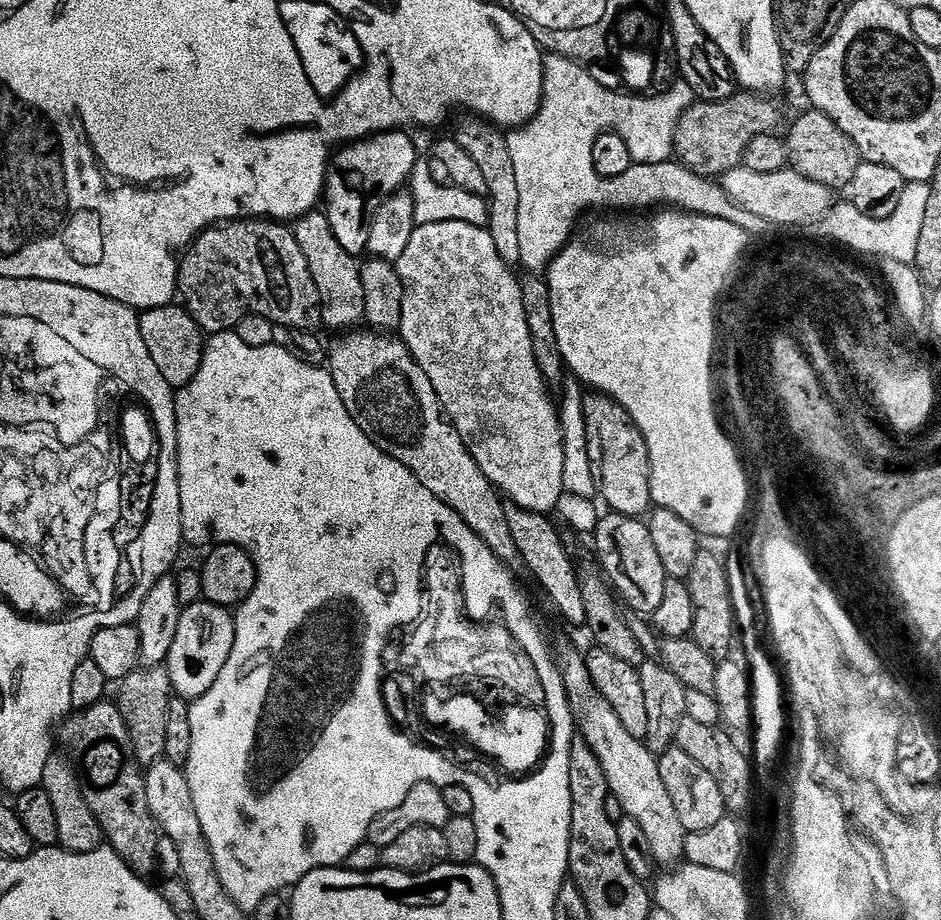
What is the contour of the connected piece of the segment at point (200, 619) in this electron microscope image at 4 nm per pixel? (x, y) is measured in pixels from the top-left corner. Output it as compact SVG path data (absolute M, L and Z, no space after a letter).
M207 602L187 605L180 613L178 634L174 634L174 646L170 646L166 661L173 693L187 702L202 698L202 694L218 682L226 658L230 658L230 650L234 650L235 637L236 621L229 609Z

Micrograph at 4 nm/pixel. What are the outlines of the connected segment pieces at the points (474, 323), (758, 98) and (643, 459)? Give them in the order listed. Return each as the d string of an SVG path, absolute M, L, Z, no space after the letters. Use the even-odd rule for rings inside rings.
M401 190L396 195L387 197L380 206L381 208L376 212L376 217L373 220L371 217L370 220L366 252L369 257L377 260L396 262L400 276L404 277L406 285L403 298L403 316L398 329L401 340L411 350L412 356L422 366L426 376L430 378L431 385L434 386L441 404L444 405L448 419L458 430L462 442L466 442L466 450L470 450L474 462L478 462L482 474L486 474L486 478L490 478L490 482L501 497L507 498L511 503L517 504L519 508L525 508L531 512L551 513L558 508L559 500L565 494L563 486L564 431L560 425L557 401L556 403L552 401L553 393L550 391L548 383L542 378L538 362L534 356L534 346L526 321L525 303L522 302L519 277L516 278L516 272L504 264L504 260L502 260L502 256L500 256L494 243L494 238L487 227L462 221L444 221L418 226L415 218L415 200L411 191L408 190Z
M744 90L722 102L693 103L676 127L675 159L696 175L707 178L723 177L743 163L746 149L754 138L779 129L777 127L782 122L782 110L770 100L773 99Z
M604 393L585 395L583 416L586 418L588 455L596 493L613 512L643 517L649 513L652 503L652 463L645 436L630 414L616 400Z

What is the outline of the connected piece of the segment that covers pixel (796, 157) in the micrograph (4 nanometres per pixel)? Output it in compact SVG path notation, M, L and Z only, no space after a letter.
M807 110L792 124L792 129L786 132L788 142L788 162L789 165L798 174L802 174L806 178L810 178L810 182L818 182L822 186L833 190L847 189L854 178L855 171L858 170L862 163L858 146L854 146L854 142L846 134L842 134L842 130L838 130L838 126L826 114L815 110Z

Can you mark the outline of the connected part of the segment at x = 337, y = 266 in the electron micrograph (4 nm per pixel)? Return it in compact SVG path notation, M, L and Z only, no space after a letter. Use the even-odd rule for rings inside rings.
M323 211L308 212L300 217L295 221L294 231L298 246L302 246L302 254L306 254L310 274L320 291L324 309L323 323L332 328L359 329L365 323L366 314L366 290L362 286L361 261L342 250L342 242L334 238L334 230Z

